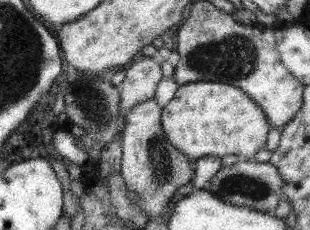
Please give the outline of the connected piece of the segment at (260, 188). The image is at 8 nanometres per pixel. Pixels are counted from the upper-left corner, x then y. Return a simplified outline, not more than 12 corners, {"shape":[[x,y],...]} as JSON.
{"shape":[[269,162],[222,166],[205,188],[233,205],[268,213],[285,199]]}

